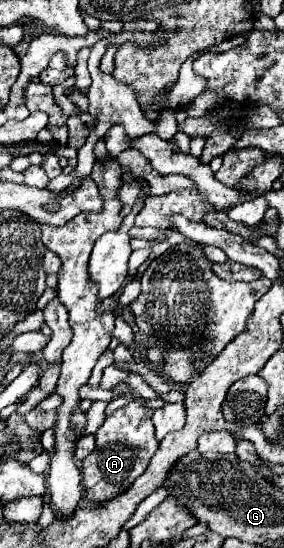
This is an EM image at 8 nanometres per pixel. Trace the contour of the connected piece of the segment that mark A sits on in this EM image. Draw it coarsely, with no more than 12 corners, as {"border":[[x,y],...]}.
{"border":[[135,399],[109,415],[81,461],[91,501],[125,491],[159,441],[153,409]]}

